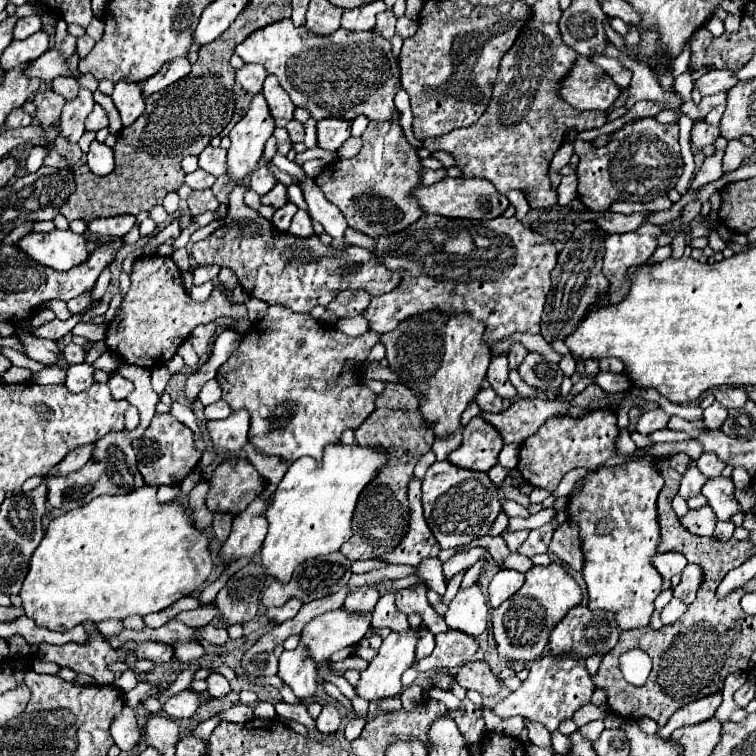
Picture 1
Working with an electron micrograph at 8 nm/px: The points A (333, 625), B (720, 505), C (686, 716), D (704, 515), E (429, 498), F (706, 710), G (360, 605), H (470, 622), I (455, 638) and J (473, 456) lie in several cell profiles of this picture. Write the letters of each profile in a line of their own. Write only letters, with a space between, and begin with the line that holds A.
A
B
C F
D
E
G
H
I
J

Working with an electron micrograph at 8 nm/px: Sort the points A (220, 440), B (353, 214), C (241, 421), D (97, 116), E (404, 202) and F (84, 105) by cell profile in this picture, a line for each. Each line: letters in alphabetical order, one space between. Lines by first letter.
A C
B E
D
F

